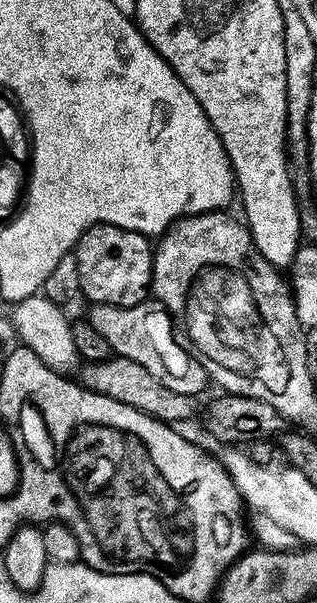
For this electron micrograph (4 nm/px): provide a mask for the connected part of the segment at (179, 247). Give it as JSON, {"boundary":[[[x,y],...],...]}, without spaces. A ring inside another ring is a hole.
{"boundary":[[[209,210],[206,214],[187,214],[174,222],[166,233],[161,235],[162,242],[153,247],[154,263],[152,264],[152,294],[164,309],[170,313],[170,320],[175,327],[184,325],[184,306],[182,306],[182,294],[184,286],[188,284],[188,268],[198,268],[200,264],[206,264],[206,260],[214,262],[234,262],[236,268],[240,268],[252,288],[256,298],[270,306],[270,310],[280,310],[280,314],[297,316],[291,289],[285,277],[280,275],[279,267],[273,266],[254,246],[254,238],[250,235],[250,228],[245,221],[233,218],[222,210]]]}

